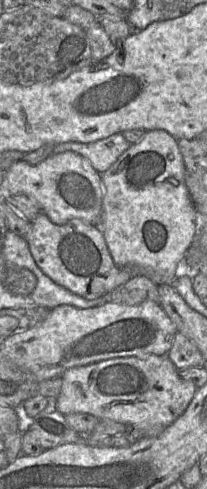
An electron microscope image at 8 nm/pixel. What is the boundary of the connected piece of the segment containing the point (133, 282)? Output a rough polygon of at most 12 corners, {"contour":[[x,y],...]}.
{"contour":[[134,275],[110,292],[111,302],[159,303],[158,284]]}

